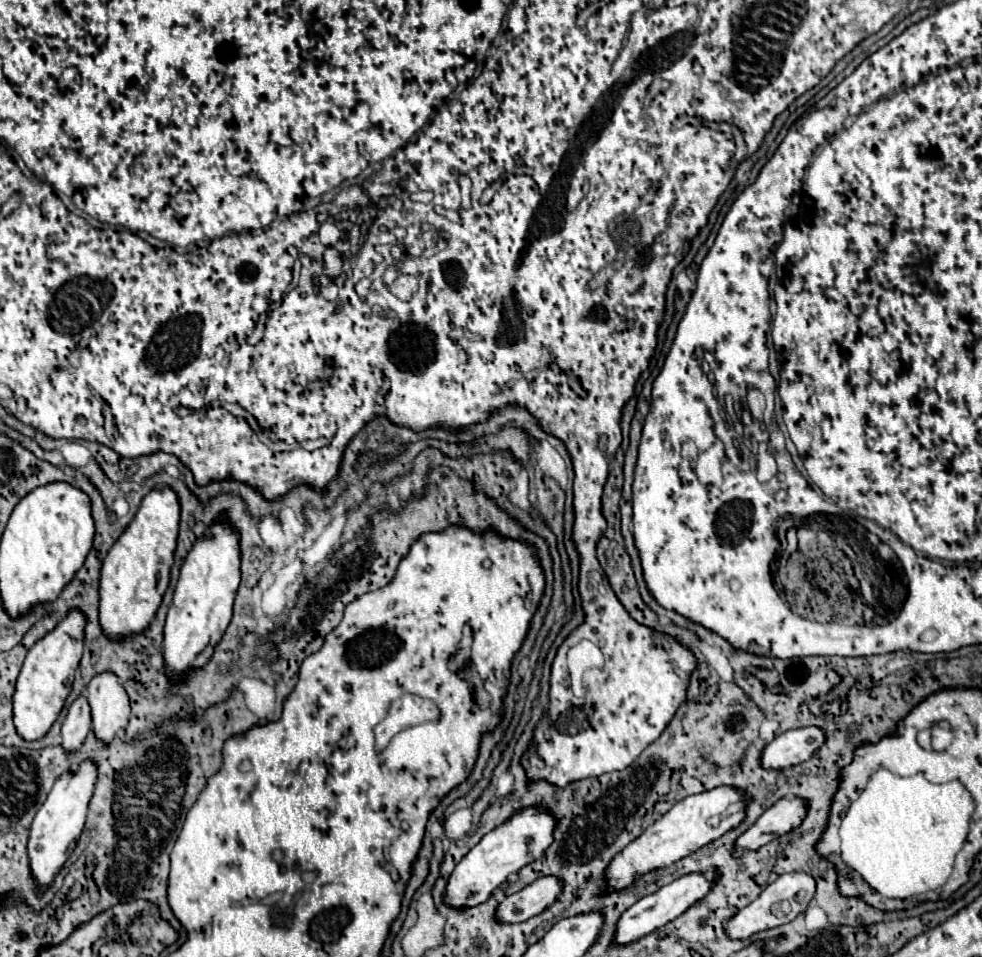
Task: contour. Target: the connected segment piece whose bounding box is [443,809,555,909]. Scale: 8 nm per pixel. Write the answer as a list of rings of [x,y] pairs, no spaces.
[[[523,809],[515,813],[507,823],[499,825],[491,833],[487,833],[453,869],[443,903],[453,909],[469,909],[491,897],[491,891],[499,887],[509,875],[517,873],[527,863],[539,859],[543,851],[553,841],[553,825],[555,819],[545,809]]]

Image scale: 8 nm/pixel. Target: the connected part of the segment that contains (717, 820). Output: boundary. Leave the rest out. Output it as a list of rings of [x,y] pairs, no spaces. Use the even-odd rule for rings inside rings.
[[[717,787],[675,803],[659,821],[655,821],[635,841],[631,841],[631,845],[627,845],[611,859],[605,873],[607,885],[599,895],[623,891],[627,885],[635,883],[635,877],[651,873],[651,869],[663,869],[667,865],[673,865],[675,861],[695,853],[703,845],[719,839],[723,833],[737,827],[745,819],[745,805],[747,801],[743,799],[743,793],[733,787]]]

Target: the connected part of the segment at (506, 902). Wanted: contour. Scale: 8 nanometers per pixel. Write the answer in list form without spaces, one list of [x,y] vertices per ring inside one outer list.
[[[541,877],[511,897],[505,897],[495,911],[495,917],[499,917],[499,923],[527,921],[547,909],[559,893],[561,881],[557,877]]]

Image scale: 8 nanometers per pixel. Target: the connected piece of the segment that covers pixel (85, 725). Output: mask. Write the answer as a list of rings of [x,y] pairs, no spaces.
[[[79,697],[77,701],[71,703],[69,713],[63,721],[63,729],[61,729],[63,749],[67,749],[67,753],[75,753],[75,749],[81,749],[89,731],[91,731],[91,709],[87,699]]]

